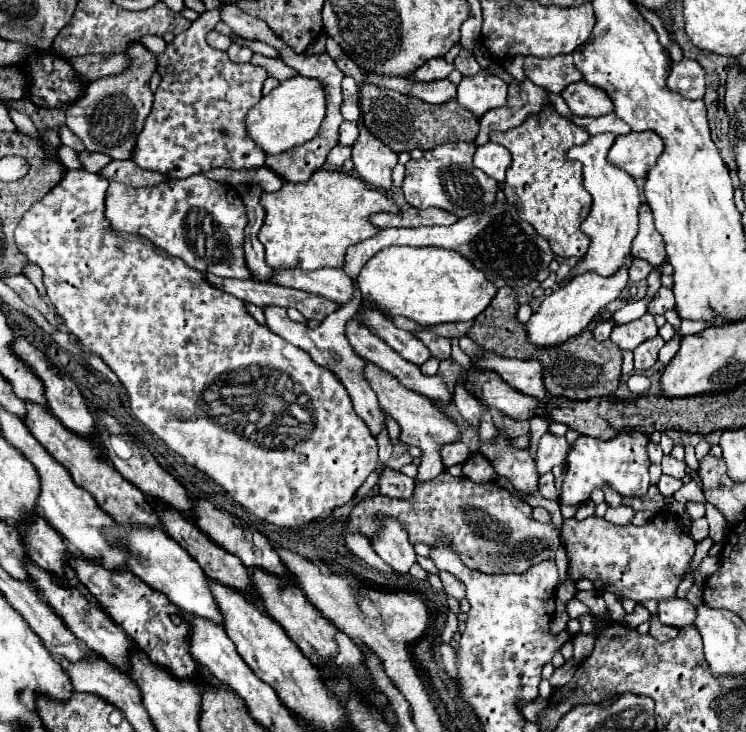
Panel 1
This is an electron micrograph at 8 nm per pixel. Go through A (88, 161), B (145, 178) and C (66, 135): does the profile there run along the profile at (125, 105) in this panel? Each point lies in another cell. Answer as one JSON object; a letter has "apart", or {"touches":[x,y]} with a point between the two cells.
{"A":{"touches":[100,153]},"B":{"touches":[121,159]},"C":{"touches":[76,135]}}

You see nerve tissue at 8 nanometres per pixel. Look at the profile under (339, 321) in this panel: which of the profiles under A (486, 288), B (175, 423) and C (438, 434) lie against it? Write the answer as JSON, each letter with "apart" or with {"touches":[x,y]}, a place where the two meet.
{"A":{"touches":[359,288]},"B":{"touches":[330,371]},"C":{"touches":[371,388]}}

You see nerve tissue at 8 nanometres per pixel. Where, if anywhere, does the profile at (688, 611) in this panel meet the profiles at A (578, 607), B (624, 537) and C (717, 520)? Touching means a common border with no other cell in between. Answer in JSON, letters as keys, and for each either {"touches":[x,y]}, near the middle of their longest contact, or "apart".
{"A":"apart","B":{"touches":[667,597]},"C":"apart"}

